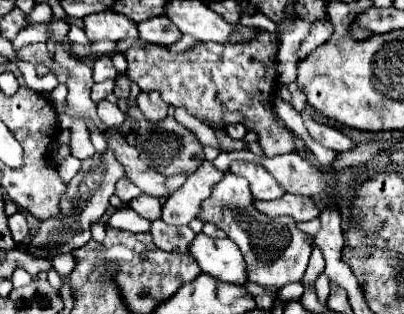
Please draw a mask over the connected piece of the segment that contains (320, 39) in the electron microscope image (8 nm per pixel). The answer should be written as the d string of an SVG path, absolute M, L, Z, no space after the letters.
M329 17L327 19L319 19L312 23L309 37L306 37L301 43L299 49L299 58L305 59L312 51L314 51L319 45L325 43L333 35L333 27L331 27L331 21Z

